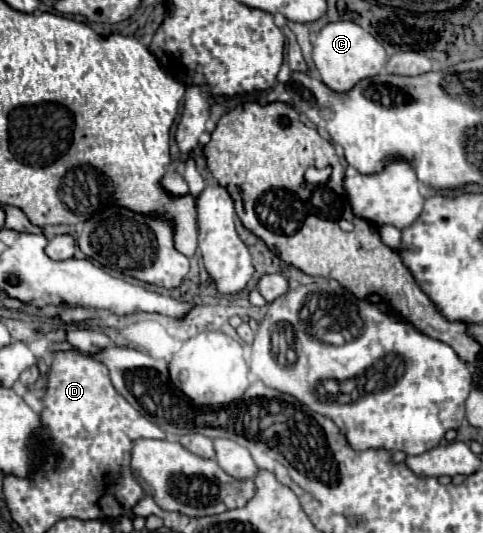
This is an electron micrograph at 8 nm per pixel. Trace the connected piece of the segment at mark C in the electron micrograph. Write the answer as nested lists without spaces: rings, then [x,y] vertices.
[[[338,21],[338,23],[328,23],[320,29],[320,33],[314,41],[312,59],[316,63],[322,83],[326,83],[336,93],[346,93],[358,81],[380,75],[382,69],[386,67],[388,55],[386,55],[384,47],[370,33],[366,33],[360,25],[356,25],[352,21]]]

